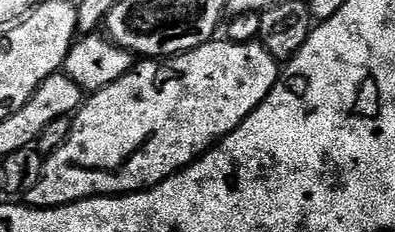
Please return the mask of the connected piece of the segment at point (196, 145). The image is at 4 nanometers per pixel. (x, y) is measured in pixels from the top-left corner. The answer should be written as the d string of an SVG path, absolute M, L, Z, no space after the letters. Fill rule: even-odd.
M214 38L208 44L199 46L195 50L182 52L180 56L142 59L132 72L119 78L119 82L92 93L82 103L80 110L72 117L71 138L67 138L67 142L63 142L63 146L59 146L59 150L55 154L44 157L45 165L41 171L41 177L29 191L28 203L35 208L62 208L80 200L89 200L92 196L127 196L131 192L143 192L146 188L154 188L156 184L163 183L167 177L180 172L182 168L189 167L194 160L204 156L210 148L224 140L229 133L234 132L268 98L269 91L277 85L278 79L279 61L259 42L236 44L235 41L228 38Z

